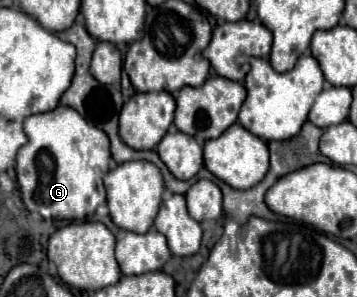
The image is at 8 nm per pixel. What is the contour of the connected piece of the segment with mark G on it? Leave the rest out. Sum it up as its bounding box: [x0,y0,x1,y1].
[16,106,110,220]

